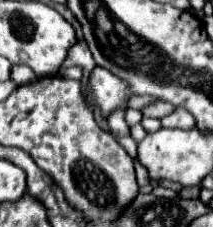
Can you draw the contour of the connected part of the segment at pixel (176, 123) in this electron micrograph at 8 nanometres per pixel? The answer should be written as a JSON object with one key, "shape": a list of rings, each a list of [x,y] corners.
{"shape":[[[175,107],[175,111],[173,111],[171,115],[167,115],[167,117],[161,119],[161,125],[163,125],[163,127],[169,127],[169,129],[173,129],[173,127],[191,129],[191,127],[195,125],[195,119],[191,117],[191,113],[187,113],[187,109]]]}

